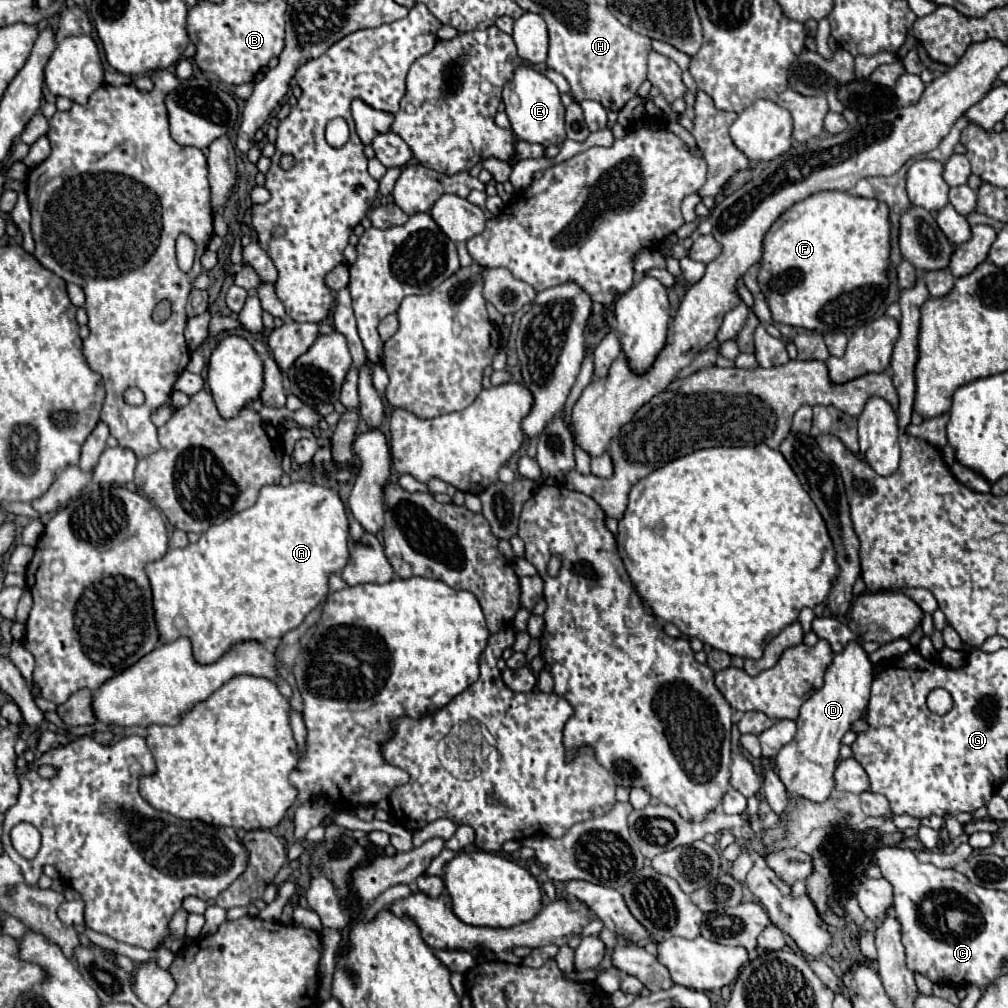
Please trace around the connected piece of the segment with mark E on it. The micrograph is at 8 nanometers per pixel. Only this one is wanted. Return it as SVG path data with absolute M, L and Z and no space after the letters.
M521 65L515 71L515 77L505 85L503 89L503 103L505 103L505 113L511 121L513 133L527 143L539 143L539 145L561 145L565 137L565 107L561 105L559 91L555 83L551 83L545 75L533 71L527 65Z

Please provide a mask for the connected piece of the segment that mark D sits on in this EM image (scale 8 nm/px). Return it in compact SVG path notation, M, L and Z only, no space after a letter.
M849 641L849 645L845 645L845 649L841 653L833 655L833 661L827 665L825 677L823 677L823 687L817 689L803 705L801 705L801 713L797 719L797 733L793 737L793 741L789 745L785 745L779 755L777 755L777 769L779 769L779 777L785 783L787 791L791 797L807 797L815 803L825 801L829 797L829 793L835 789L835 781L833 781L833 771L837 767L837 759L839 759L839 747L841 747L841 737L849 731L851 723L857 721L867 703L869 703L869 691L871 691L871 681L873 681L873 663L869 659L869 653L863 649L861 641Z

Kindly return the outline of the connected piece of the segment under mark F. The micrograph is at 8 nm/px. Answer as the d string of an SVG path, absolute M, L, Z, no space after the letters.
M821 191L821 193L815 193L799 203L795 203L793 207L789 207L773 225L771 229L767 231L765 239L763 239L763 255L761 255L761 269L759 269L759 287L767 299L767 305L771 309L771 315L777 323L783 323L783 325L793 325L793 327L805 327L805 329L811 329L811 331L851 331L851 329L857 329L861 327L863 323L871 321L875 311L879 309L883 297L885 297L885 291L887 291L887 285L889 285L889 279L885 275L885 269L887 269L887 261L889 261L889 211L887 211L887 205L877 201L877 199L863 199L863 197L853 197L849 193L841 193L841 191Z

